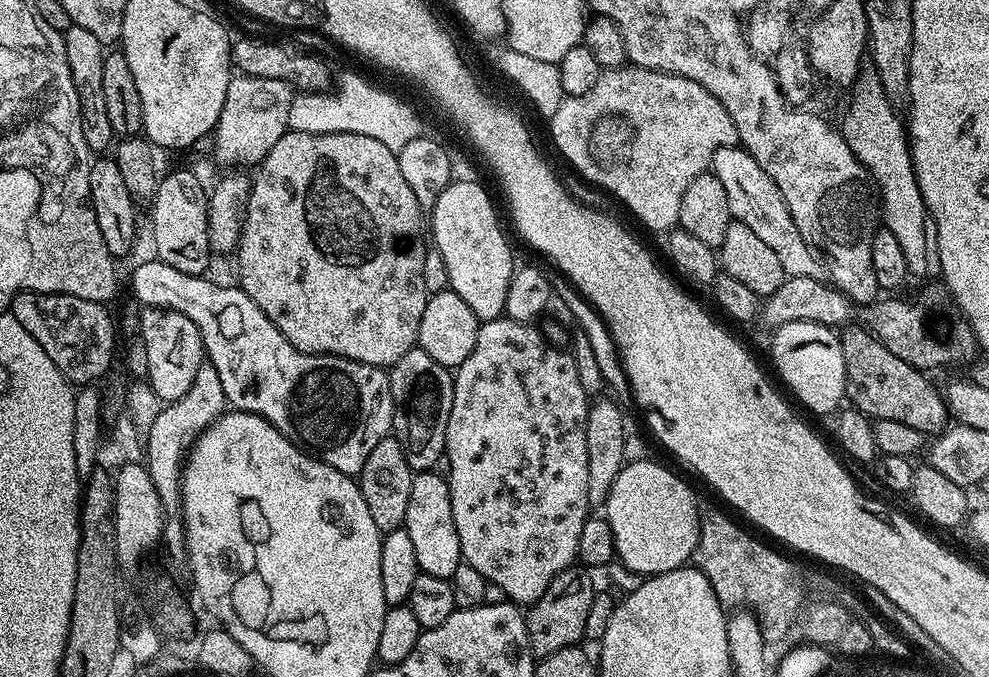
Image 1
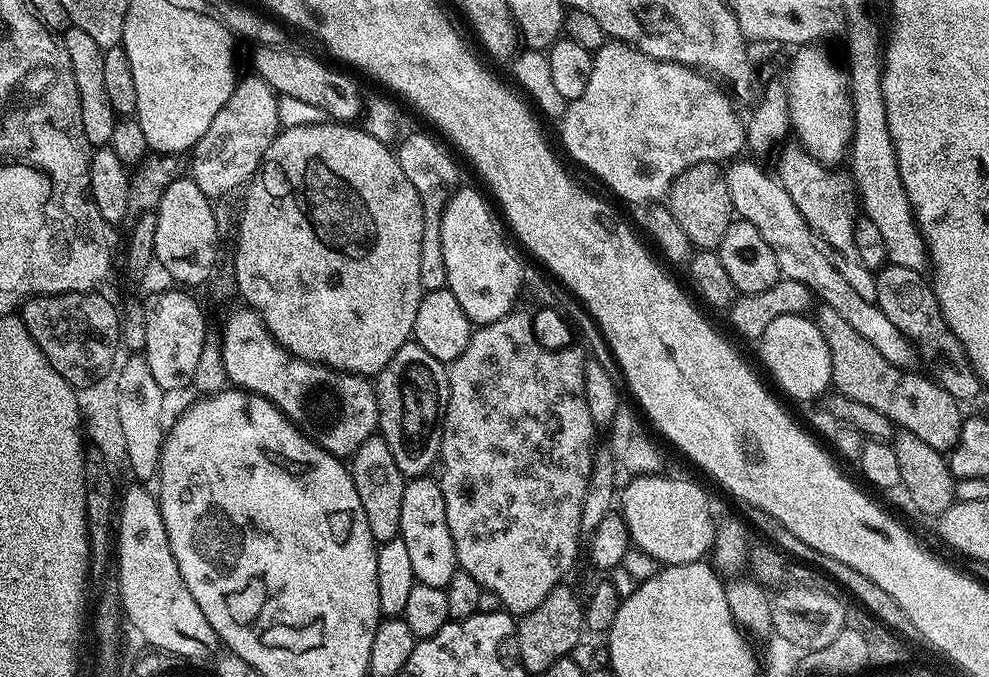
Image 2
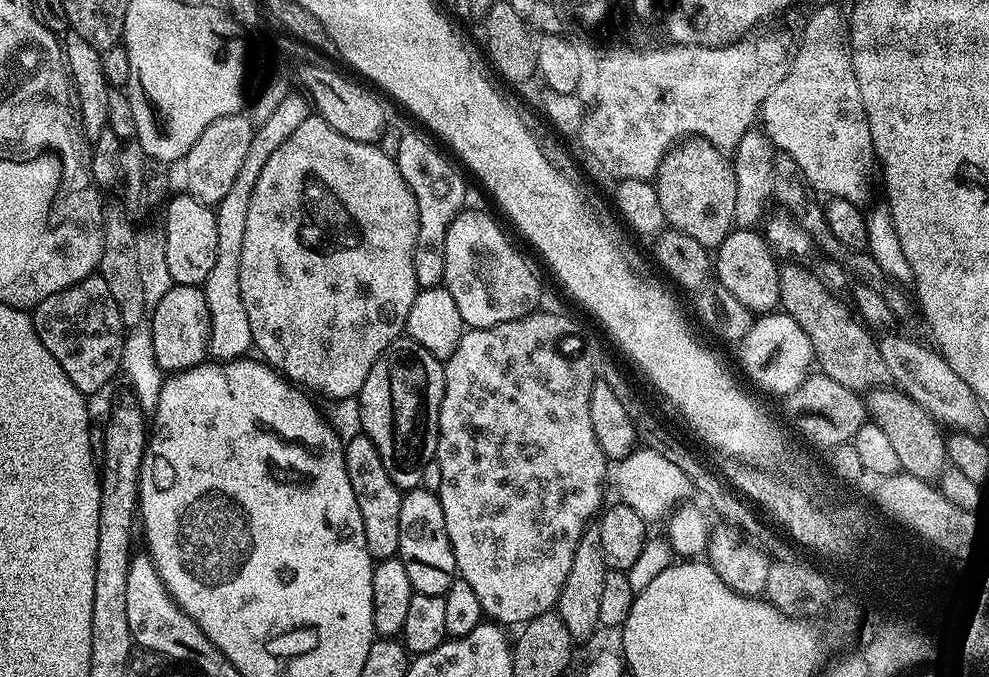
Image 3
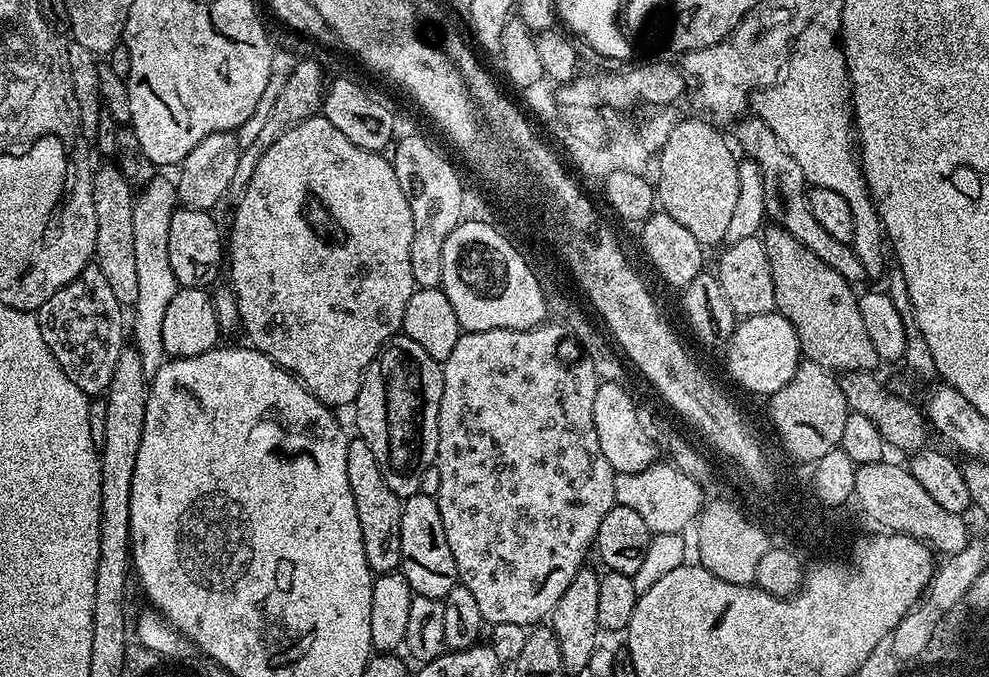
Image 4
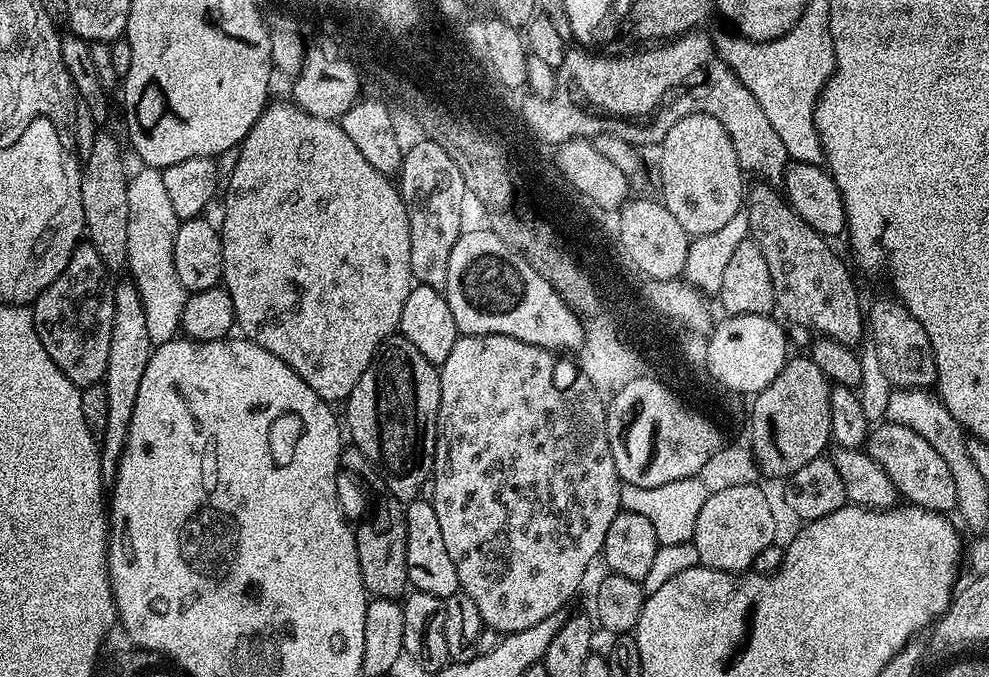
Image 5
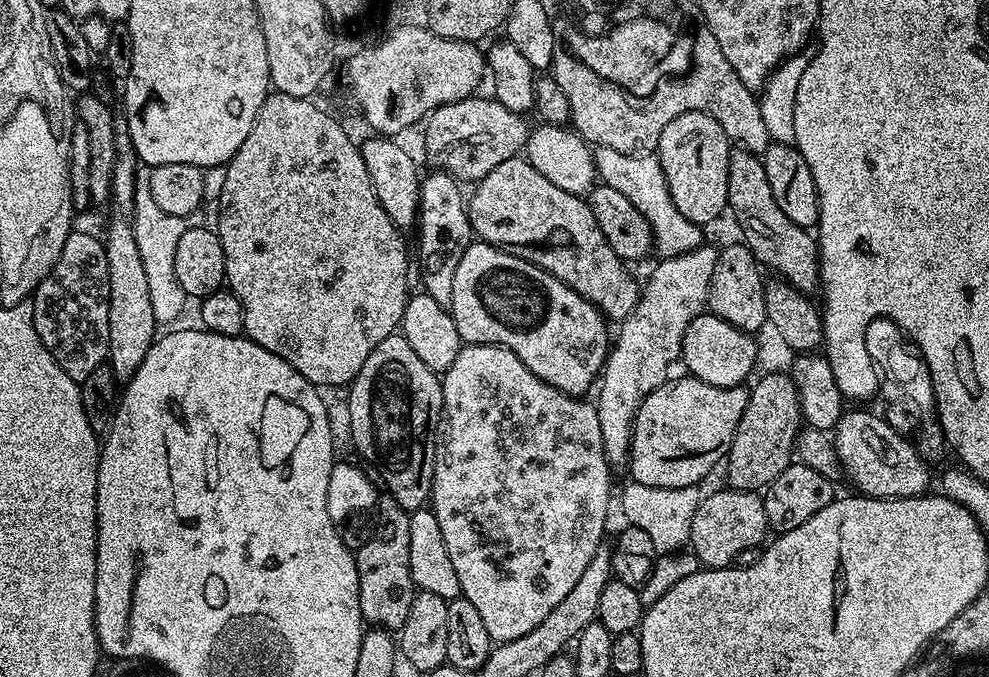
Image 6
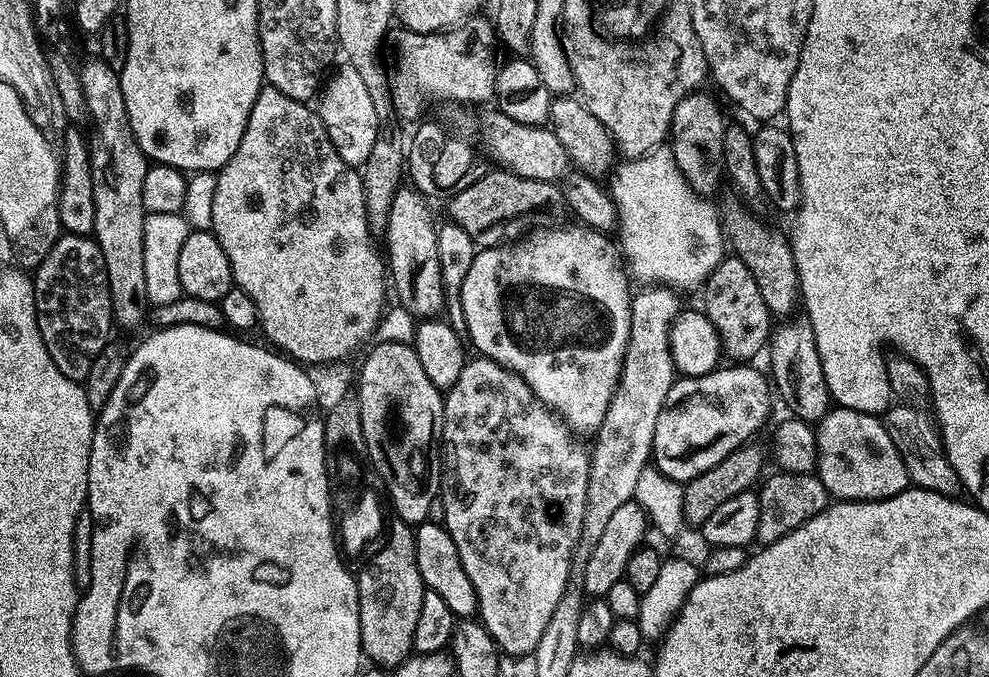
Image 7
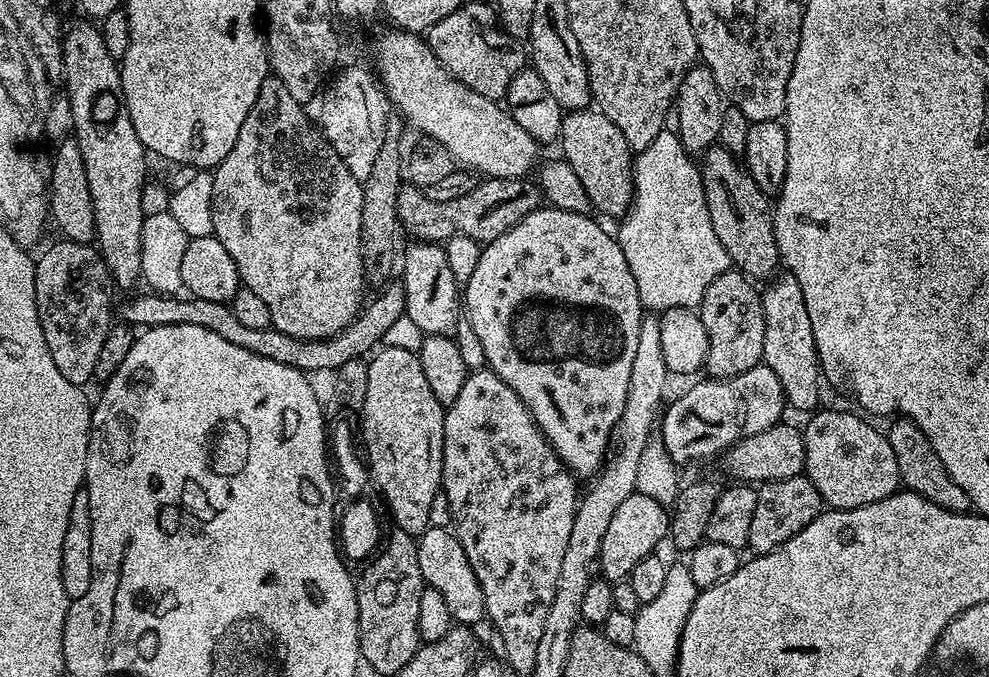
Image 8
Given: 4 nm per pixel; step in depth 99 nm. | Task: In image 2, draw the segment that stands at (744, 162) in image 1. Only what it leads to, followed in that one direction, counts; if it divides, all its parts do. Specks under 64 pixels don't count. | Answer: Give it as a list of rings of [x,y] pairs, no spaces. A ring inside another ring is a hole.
[[[740,162],[729,163],[724,174],[732,195],[735,215],[750,222],[750,226],[756,227],[758,234],[766,238],[770,250],[774,250],[774,258],[778,258],[781,277],[802,282],[802,286],[809,288],[820,304],[830,306],[830,310],[836,311],[841,318],[846,318],[846,322],[850,322],[850,326],[854,326],[854,330],[858,330],[858,334],[862,334],[862,338],[866,338],[866,342],[870,342],[870,346],[874,346],[874,350],[878,350],[878,354],[882,354],[886,362],[896,368],[911,369],[912,356],[914,357],[911,340],[900,333],[898,326],[894,326],[894,322],[890,322],[886,314],[882,314],[879,304],[868,304],[866,298],[861,298],[854,291],[854,286],[846,282],[837,261],[816,239],[806,218],[802,218],[798,206],[794,206],[794,198],[786,194],[779,179],[773,173],[771,176],[770,173],[763,172],[754,164],[736,163]]]

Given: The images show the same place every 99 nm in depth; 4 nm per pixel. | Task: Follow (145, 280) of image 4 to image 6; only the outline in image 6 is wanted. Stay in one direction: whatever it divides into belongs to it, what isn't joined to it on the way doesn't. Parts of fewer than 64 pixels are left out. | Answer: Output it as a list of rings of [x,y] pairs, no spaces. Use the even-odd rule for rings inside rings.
[[[147,179],[136,181],[134,210],[132,211],[132,225],[134,238],[138,238],[138,255],[142,258],[142,267],[146,270],[146,283],[150,289],[150,303],[154,309],[157,325],[172,326],[176,319],[184,312],[184,307],[190,304],[190,297],[182,290],[178,283],[178,274],[174,270],[174,254],[178,250],[178,241],[182,234],[190,227],[189,221],[182,216],[166,214],[154,202],[154,194],[150,194]]]

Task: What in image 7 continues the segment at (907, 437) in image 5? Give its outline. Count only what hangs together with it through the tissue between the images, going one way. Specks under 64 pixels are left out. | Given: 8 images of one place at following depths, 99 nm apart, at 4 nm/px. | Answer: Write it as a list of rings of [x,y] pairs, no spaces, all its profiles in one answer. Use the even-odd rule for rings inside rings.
[[[833,406],[815,425],[818,442],[818,462],[815,475],[819,476],[822,486],[826,486],[829,497],[841,500],[885,500],[899,492],[905,492],[910,486],[902,454],[895,448],[886,434],[886,426],[879,415],[870,412],[859,412]]]

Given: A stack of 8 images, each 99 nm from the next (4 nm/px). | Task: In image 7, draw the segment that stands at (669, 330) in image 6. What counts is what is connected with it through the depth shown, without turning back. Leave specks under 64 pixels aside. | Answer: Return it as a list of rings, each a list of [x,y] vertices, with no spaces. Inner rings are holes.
[[[648,286],[642,290],[632,299],[630,336],[623,368],[606,414],[594,433],[596,445],[590,448],[592,465],[588,479],[586,518],[580,535],[581,545],[588,550],[594,547],[598,538],[602,538],[613,514],[633,500],[638,478],[642,470],[649,467],[652,458],[658,414],[665,404],[670,386],[676,381],[669,330],[680,311],[677,293],[668,286]]]

